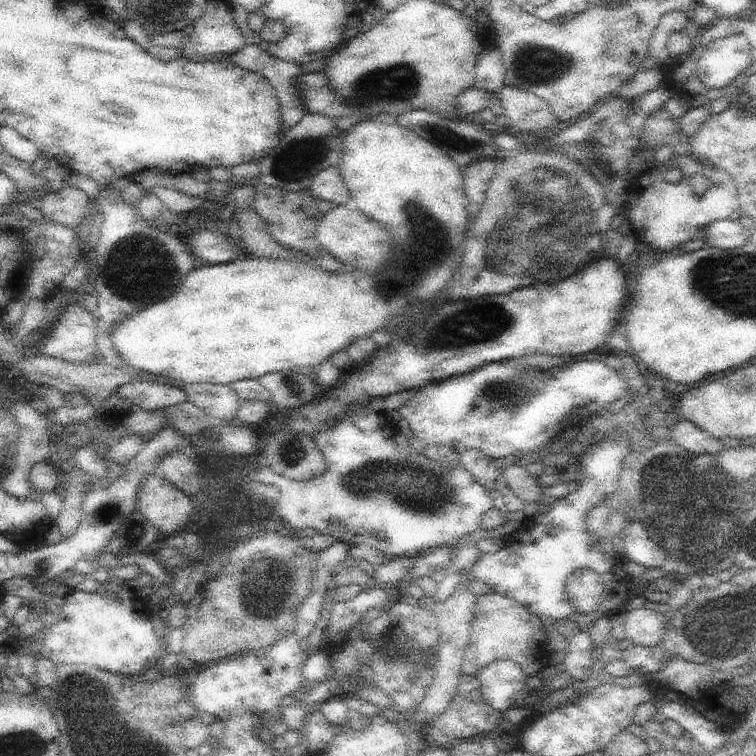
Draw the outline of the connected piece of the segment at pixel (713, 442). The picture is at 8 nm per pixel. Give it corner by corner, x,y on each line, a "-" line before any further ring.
681,420
672,428
672,436
674,440
683,446
688,452
701,455
708,453
718,456
725,448
727,448
724,441
715,439
696,424
689,420

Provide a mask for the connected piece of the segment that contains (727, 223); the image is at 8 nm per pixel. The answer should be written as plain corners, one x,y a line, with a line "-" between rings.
722,219
710,223
707,227
705,227
705,230
706,234
702,239
706,242
706,244
722,250
734,250
740,248
749,241
752,228
743,227
738,221

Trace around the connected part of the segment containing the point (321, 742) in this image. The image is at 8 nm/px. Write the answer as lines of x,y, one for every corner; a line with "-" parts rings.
316,706
308,714
302,736
308,742
310,753
318,753
332,744
332,741
336,738
336,733
339,731
328,722
320,707

